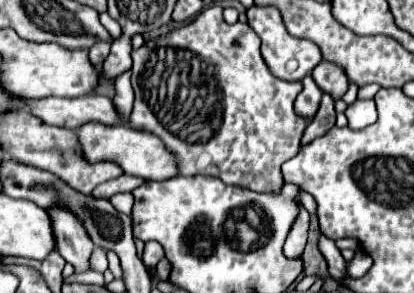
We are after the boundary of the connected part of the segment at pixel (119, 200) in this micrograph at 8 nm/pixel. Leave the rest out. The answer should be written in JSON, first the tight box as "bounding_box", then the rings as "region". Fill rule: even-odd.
{"bounding_box":[110,193,132,215],"region":[[[116,193],[116,195],[110,197],[110,203],[112,203],[118,211],[130,215],[130,209],[132,209],[132,193]]]}

